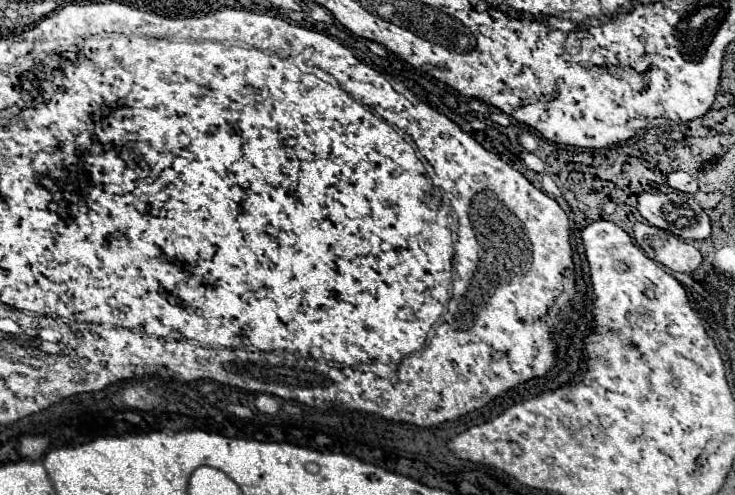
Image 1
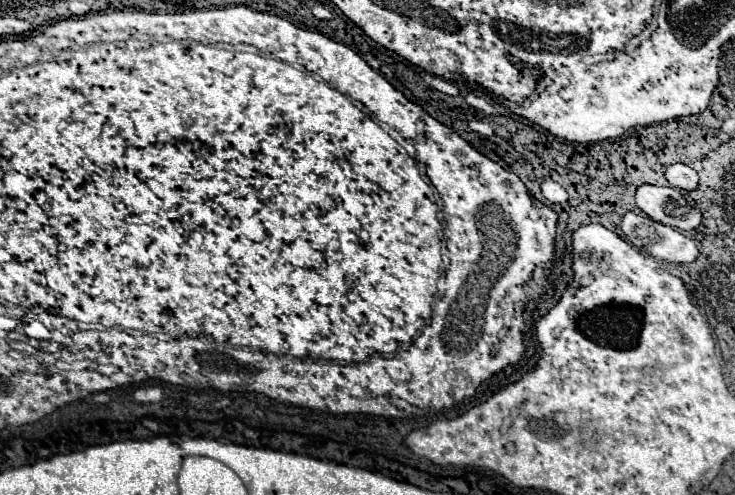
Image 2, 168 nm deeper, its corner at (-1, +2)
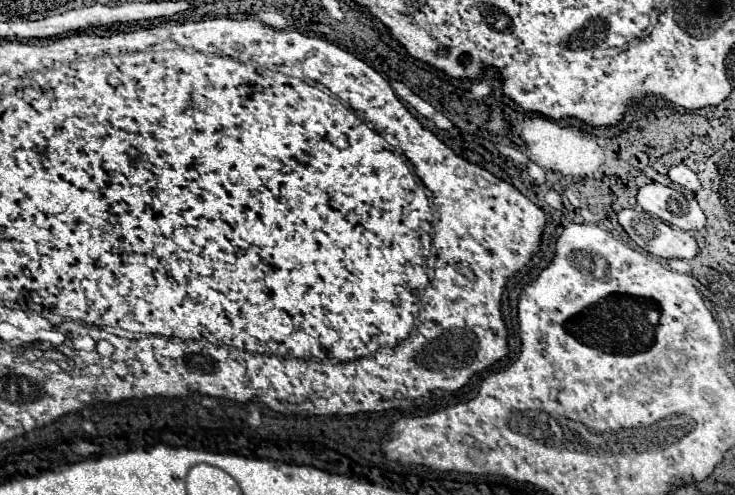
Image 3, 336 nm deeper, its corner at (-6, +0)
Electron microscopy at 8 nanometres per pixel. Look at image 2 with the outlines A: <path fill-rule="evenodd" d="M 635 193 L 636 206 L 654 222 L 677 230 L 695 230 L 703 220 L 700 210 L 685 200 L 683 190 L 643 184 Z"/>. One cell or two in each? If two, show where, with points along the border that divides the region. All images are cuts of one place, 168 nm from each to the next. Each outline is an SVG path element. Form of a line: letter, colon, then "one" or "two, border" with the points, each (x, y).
A: one

